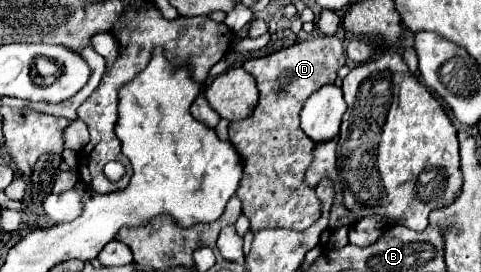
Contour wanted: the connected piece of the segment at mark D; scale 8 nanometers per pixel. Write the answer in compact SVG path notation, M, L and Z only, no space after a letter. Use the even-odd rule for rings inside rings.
M319 35L267 57L245 61L243 69L255 75L261 97L249 119L233 121L229 125L229 139L245 159L245 173L237 197L241 199L243 213L249 217L255 233L269 227L303 231L319 219L321 201L317 199L315 189L303 181L307 165L313 159L315 143L301 131L299 111L311 93L335 81L337 69L345 65L347 57L355 63L365 63L378 49L378 42L367 37L353 37L347 49L343 49L343 43L335 35Z

